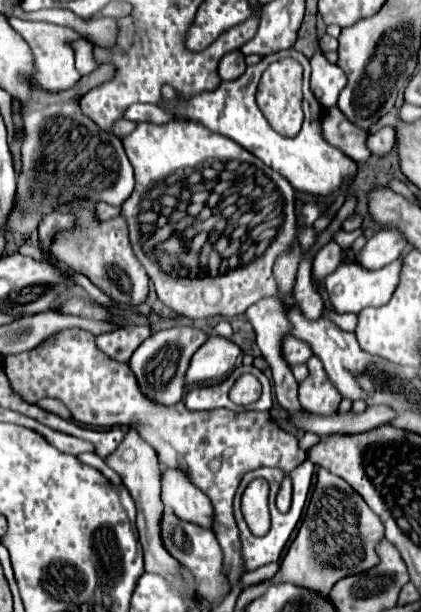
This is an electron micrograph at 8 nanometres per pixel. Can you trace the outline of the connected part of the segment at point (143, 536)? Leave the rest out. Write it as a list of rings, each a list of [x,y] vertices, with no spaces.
[[[130,428],[126,432],[124,442],[118,446],[118,450],[114,454],[108,456],[106,464],[122,478],[124,486],[128,488],[130,496],[134,498],[136,504],[136,512],[138,512],[138,534],[140,534],[140,544],[144,548],[144,566],[148,572],[158,572],[162,574],[172,586],[176,588],[184,588],[184,584],[178,578],[178,562],[164,550],[162,542],[160,542],[160,516],[162,516],[162,502],[160,502],[160,476],[162,476],[162,468],[160,468],[160,460],[156,450],[152,450],[152,446],[148,446],[148,442],[144,442],[138,434],[136,428]]]

